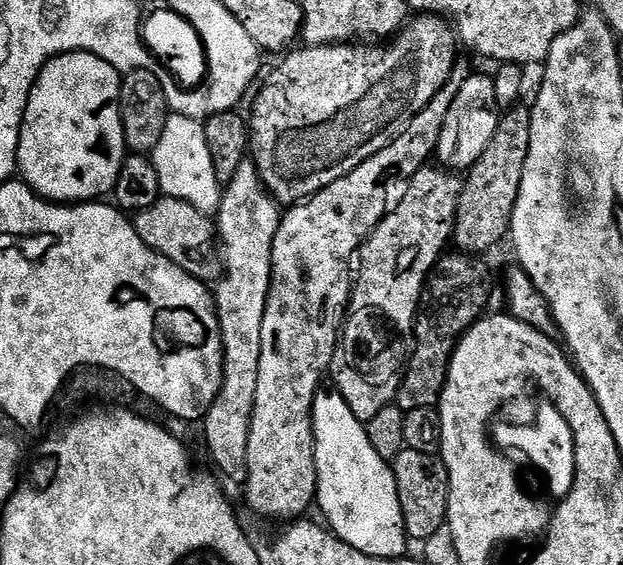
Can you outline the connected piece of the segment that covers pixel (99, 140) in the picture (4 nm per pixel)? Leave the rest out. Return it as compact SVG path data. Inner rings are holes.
M63 52L61 56L53 56L42 68L34 89L30 92L30 101L26 103L26 113L22 119L22 133L18 143L17 171L21 179L25 180L40 196L55 202L94 202L99 198L106 198L110 191L119 187L122 179L122 168L128 157L126 143L126 128L123 124L124 115L124 76L117 68L113 68L108 61L91 52Z

